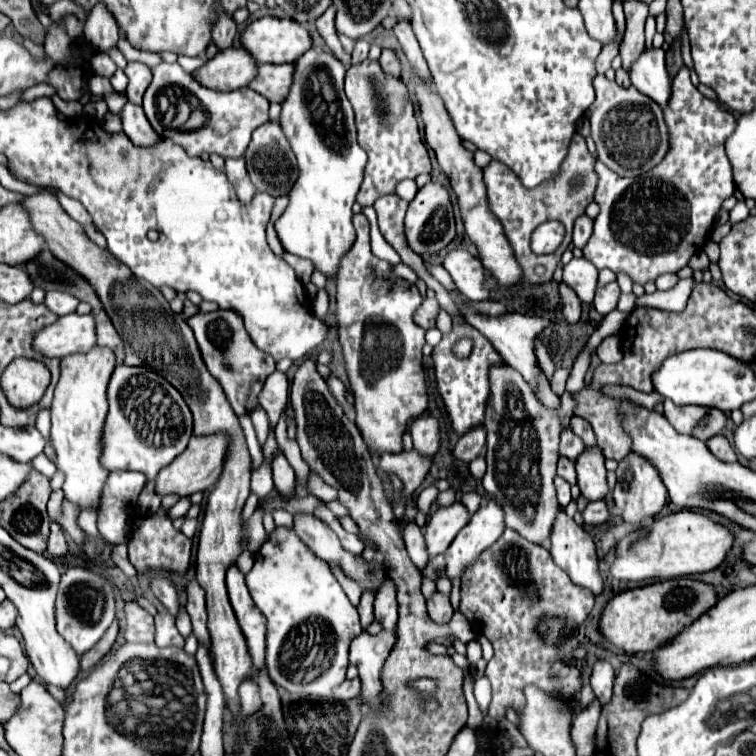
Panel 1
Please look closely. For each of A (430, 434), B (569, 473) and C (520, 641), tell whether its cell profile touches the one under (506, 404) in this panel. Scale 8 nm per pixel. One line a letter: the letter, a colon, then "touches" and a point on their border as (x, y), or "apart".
A: apart
B: touches (555, 466)
C: touches (524, 538)

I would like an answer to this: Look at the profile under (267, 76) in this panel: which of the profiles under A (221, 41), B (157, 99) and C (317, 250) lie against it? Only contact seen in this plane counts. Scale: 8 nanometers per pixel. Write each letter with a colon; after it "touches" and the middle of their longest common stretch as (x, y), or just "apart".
A: apart
B: touches (259, 93)
C: touches (291, 84)

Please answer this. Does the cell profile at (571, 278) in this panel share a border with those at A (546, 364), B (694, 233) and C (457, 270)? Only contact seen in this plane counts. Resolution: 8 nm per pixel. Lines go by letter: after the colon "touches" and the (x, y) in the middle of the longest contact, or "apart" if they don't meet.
A: apart
B: touches (590, 263)
C: apart

